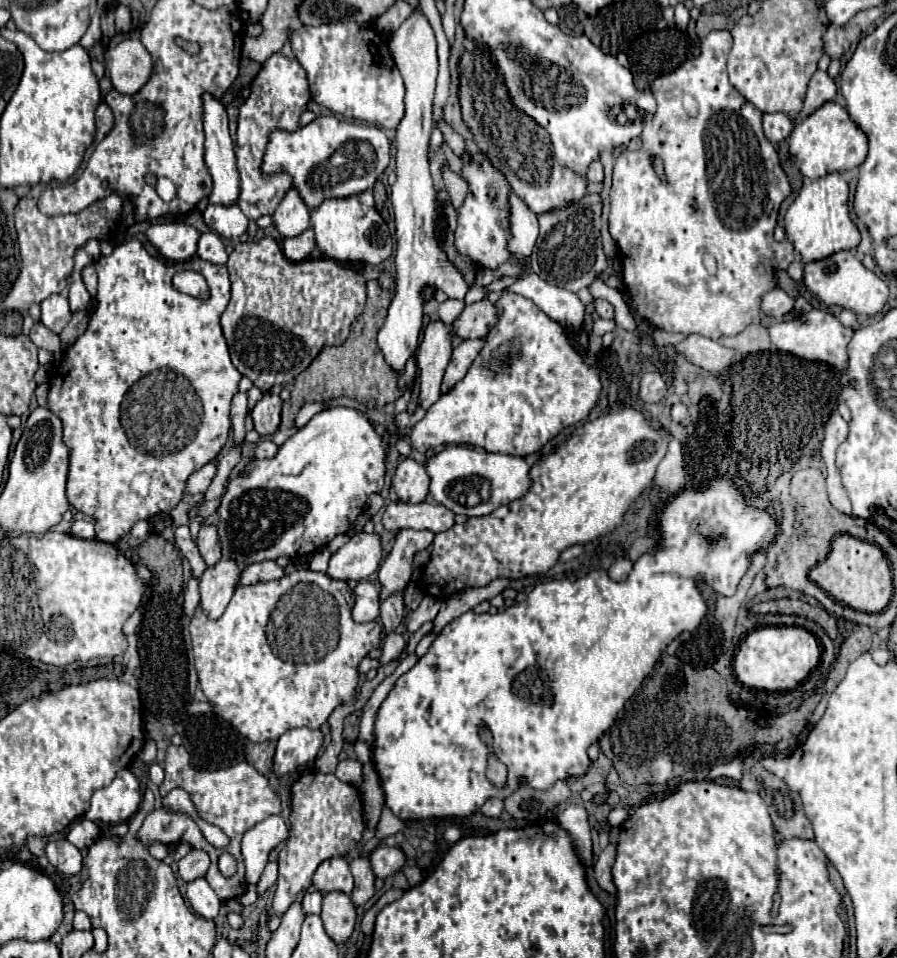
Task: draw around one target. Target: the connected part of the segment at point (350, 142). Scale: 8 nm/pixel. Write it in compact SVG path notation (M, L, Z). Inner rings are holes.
M320 115L306 127L300 127L292 133L288 131L274 131L270 135L270 143L266 147L264 155L264 173L276 173L276 171L288 171L292 175L292 183L302 195L304 203L314 209L322 199L330 197L346 197L346 195L356 195L358 191L372 189L376 179L384 173L390 161L390 141L382 133L380 127L370 125L370 123L358 123L358 121L346 121L336 115Z

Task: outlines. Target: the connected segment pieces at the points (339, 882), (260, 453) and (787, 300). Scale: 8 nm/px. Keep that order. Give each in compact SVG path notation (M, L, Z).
M330 857L322 861L314 873L312 885L320 893L330 893L330 891L342 891L342 893L352 893L354 881L352 873L348 867L348 861L344 857Z
M268 439L260 441L256 447L256 459L272 459L276 453L278 453L278 447Z
M776 287L774 291L770 291L762 297L762 311L766 315L782 319L782 315L788 315L792 309L794 309L794 299L790 295L786 295L780 287Z

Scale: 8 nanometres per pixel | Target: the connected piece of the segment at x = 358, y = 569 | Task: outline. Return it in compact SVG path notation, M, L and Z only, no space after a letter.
M356 533L338 549L328 565L326 575L342 581L364 581L378 571L382 561L382 539L378 533Z

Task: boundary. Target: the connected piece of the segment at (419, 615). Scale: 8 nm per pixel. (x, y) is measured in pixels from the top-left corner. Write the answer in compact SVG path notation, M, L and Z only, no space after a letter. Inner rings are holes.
M426 595L420 603L420 607L416 611L412 611L412 615L408 617L408 633L416 633L426 621L432 621L436 615L438 615L438 609L440 609L440 599L432 597L432 595Z

